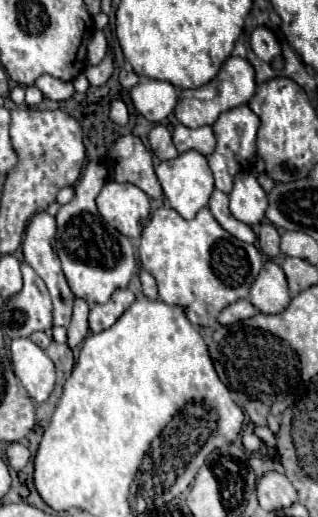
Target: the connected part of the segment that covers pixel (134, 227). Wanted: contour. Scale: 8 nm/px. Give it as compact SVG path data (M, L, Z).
M105 183L97 209L111 227L129 239L137 239L149 221L149 197L131 183Z

